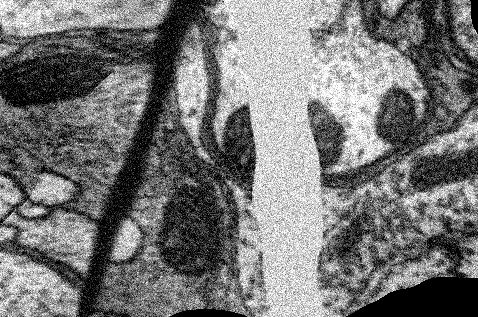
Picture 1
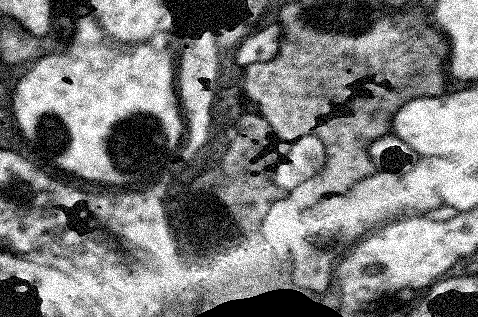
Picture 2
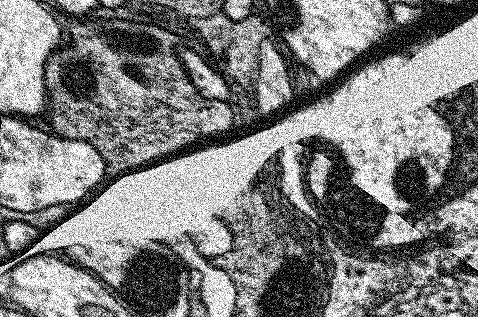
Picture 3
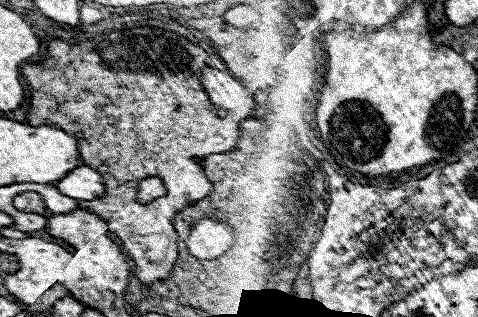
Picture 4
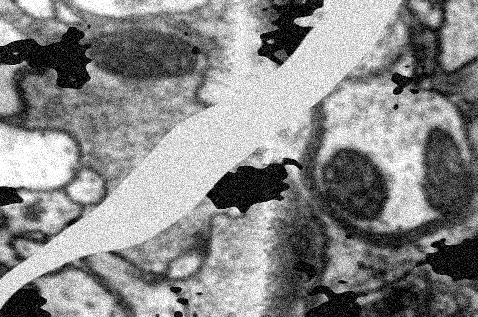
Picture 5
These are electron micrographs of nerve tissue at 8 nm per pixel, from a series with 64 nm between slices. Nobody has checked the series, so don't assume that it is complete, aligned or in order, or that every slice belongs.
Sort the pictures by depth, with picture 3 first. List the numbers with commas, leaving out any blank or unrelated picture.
3, 2, 1, 4, 5

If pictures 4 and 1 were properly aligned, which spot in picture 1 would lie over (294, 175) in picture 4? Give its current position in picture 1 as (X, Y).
(193, 189)

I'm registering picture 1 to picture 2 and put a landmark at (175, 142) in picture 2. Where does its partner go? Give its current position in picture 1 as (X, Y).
(217, 141)

